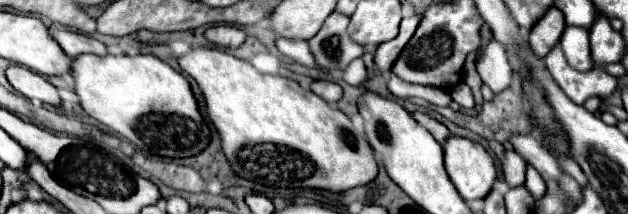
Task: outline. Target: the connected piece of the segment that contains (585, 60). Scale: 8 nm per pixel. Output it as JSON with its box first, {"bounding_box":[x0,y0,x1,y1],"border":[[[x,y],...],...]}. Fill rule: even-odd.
{"bounding_box":[560,28,594,72],"border":[[[566,28],[562,34],[560,46],[568,58],[568,64],[580,72],[588,72],[594,68],[592,56],[590,56],[590,38],[586,28]]]}

